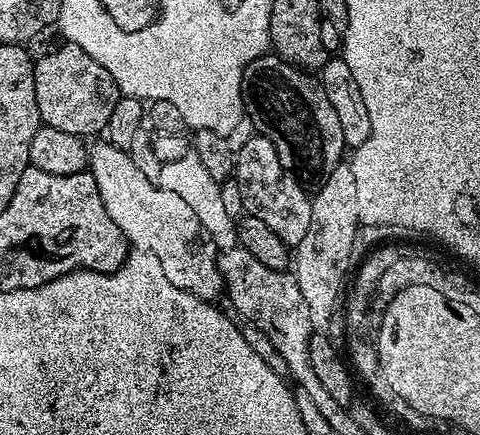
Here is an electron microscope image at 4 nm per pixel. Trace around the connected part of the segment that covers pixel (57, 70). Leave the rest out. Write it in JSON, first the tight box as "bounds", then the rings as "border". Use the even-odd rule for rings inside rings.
{"bounds":[34,42,122,138],"border":[[[67,42],[61,45],[34,63],[36,106],[42,123],[81,138],[101,135],[122,95],[110,72],[80,46]]]}

